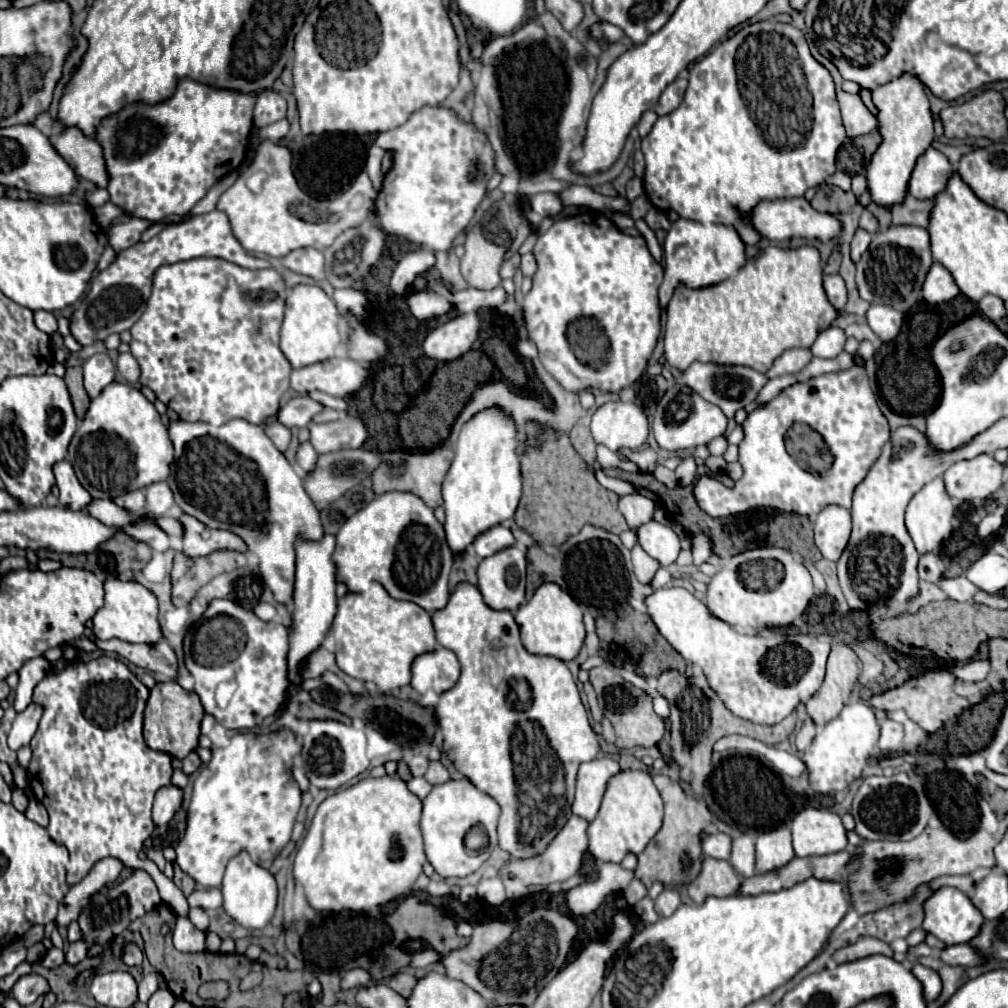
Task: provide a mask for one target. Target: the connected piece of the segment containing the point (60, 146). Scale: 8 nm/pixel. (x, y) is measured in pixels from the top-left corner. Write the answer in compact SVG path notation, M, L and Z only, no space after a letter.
M63 127L63 131L51 135L49 141L77 175L87 181L93 181L97 187L107 187L109 177L105 175L101 147L95 139L87 137L77 127Z

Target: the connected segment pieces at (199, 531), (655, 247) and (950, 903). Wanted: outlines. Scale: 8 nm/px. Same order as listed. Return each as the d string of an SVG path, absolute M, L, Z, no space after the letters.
M181 515L179 519L185 527L183 535L183 553L187 557L203 557L219 549L233 549L239 553L247 551L245 541L231 533L231 531L219 531L219 529L209 529L201 521L193 519L191 515Z
M639 219L635 221L635 226L637 230L643 235L646 240L647 247L653 256L653 258L659 263L663 264L663 249L660 246L655 233L649 228L644 219Z
M939 887L923 903L923 929L947 945L967 943L985 921L969 897L955 887Z

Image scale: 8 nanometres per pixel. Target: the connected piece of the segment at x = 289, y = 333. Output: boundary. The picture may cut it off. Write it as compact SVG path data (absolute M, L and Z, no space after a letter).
M295 285L285 303L285 319L281 325L281 351L291 365L305 367L317 361L335 357L335 349L341 343L339 335L339 311L327 293L317 285Z

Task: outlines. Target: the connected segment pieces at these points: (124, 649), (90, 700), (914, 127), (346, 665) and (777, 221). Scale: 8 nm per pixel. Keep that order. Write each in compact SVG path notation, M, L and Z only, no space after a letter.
M109 639L99 641L97 647L103 651L113 651L127 661L143 669L157 671L169 679L177 675L177 657L165 639L161 639L159 643L127 643L121 639Z
M99 657L99 659L93 659L93 661L73 661L67 669L63 671L51 671L33 691L33 701L35 703L41 703L45 707L43 711L43 717L39 721L39 729L37 733L33 735L31 739L31 749L33 749L33 757L29 761L29 767L27 767L27 783L33 791L33 795L37 797L37 801L41 801L49 813L49 825L47 825L47 831L49 831L49 837L55 841L55 843L61 843L67 847L69 851L69 865L67 865L67 883L69 885L75 885L79 881L83 881L87 877L87 873L91 871L91 867L99 861L99 859L105 859L105 857L117 857L123 861L125 867L131 867L131 869L145 869L147 867L147 861L139 859L139 853L141 853L141 847L143 843L151 837L155 825L153 825L153 819L151 819L151 807L153 807L153 797L157 793L159 787L165 787L171 783L171 775L173 775L173 767L171 767L171 757L161 753L161 751L153 751L145 745L143 741L143 709L145 709L145 703L147 703L147 697L149 697L149 689L129 671L129 667L125 663L121 663L119 659L111 659L111 657Z
M901 73L893 81L873 89L873 105L877 107L881 143L871 157L871 165L867 169L867 185L873 201L891 207L893 203L899 203L907 193L907 181L913 165L933 141L933 117L925 85L915 73Z
M373 583L371 589L363 593L347 593L337 601L337 615L333 619L331 635L335 639L335 657L337 657L339 669L347 673L349 677L355 677L361 681L375 681L385 693L407 685L411 681L413 659L421 653L431 651L437 645L429 613L417 603L393 599L385 591L385 587L381 587L381 583Z
M793 197L793 199L777 199L777 201L761 201L757 203L749 213L751 227L765 239L781 241L791 237L813 237L819 241L835 239L839 233L839 221L829 213L815 211L805 197Z

